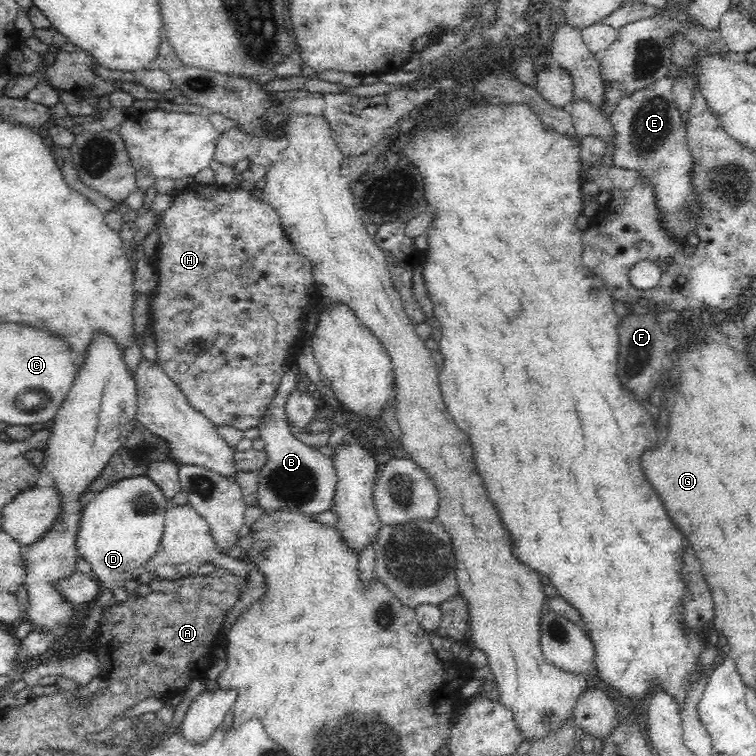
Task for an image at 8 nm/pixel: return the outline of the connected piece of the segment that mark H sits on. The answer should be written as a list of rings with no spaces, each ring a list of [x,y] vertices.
[[[192,184],[186,188],[186,194],[176,194],[170,206],[161,214],[158,222],[158,236],[160,236],[160,248],[157,250],[158,272],[158,294],[152,302],[152,324],[156,332],[157,360],[160,360],[159,367],[163,372],[174,380],[176,386],[182,391],[195,411],[201,412],[215,426],[235,426],[238,430],[254,428],[261,422],[265,415],[266,408],[270,404],[278,387],[286,374],[287,360],[289,357],[288,348],[294,348],[296,343],[305,341],[306,336],[301,331],[303,314],[312,307],[312,296],[317,292],[313,279],[313,264],[303,254],[296,252],[296,249],[285,236],[281,226],[278,213],[264,200],[256,199],[244,188],[226,192],[226,190],[214,190],[215,184],[200,185]]]

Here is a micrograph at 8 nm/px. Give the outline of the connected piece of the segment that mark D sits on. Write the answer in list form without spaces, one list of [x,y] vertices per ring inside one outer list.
[[[146,475],[125,478],[96,492],[81,509],[77,551],[92,567],[101,589],[108,589],[118,603],[127,600],[125,584],[144,572],[144,565],[159,549],[170,501]]]

